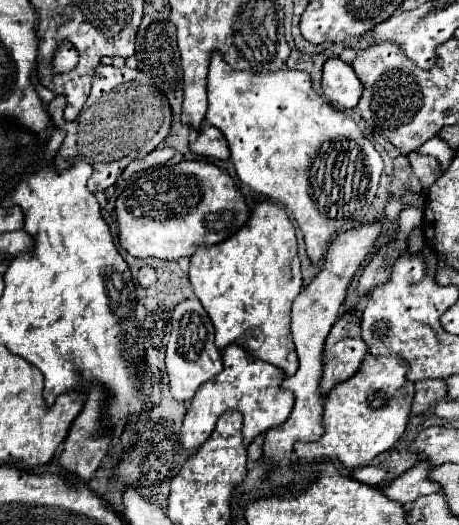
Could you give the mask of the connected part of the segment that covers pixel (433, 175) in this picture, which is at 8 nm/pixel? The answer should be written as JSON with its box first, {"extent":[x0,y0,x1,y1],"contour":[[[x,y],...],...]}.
{"extent":[408,151,440,187],"contour":[[[412,151],[412,153],[408,153],[408,159],[410,159],[410,165],[412,165],[416,177],[420,179],[422,187],[430,187],[440,177],[440,163],[434,157]]]}

